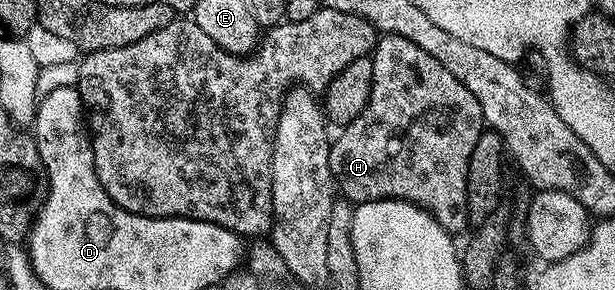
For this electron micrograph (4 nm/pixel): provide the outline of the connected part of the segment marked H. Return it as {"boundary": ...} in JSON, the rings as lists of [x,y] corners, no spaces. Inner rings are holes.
{"boundary":[[[391,33],[377,38],[372,54],[372,79],[374,80],[372,91],[364,111],[360,111],[360,115],[356,119],[352,119],[352,123],[339,132],[342,133],[339,137],[333,138],[330,147],[330,166],[337,192],[351,203],[407,201],[420,207],[425,213],[430,213],[432,219],[436,223],[440,223],[440,227],[444,227],[444,231],[448,231],[451,235],[459,235],[458,233],[464,232],[470,225],[470,216],[468,215],[468,159],[472,159],[472,151],[476,148],[476,139],[480,139],[480,135],[484,131],[482,108],[480,103],[476,103],[476,95],[472,95],[472,91],[468,91],[468,87],[464,87],[464,83],[460,83],[460,79],[456,79],[456,75],[452,75],[452,71],[445,69],[441,63],[436,63],[436,59],[432,59],[432,55],[428,55],[428,51],[420,51],[420,47],[416,47],[416,43],[408,43],[408,39]]]}

